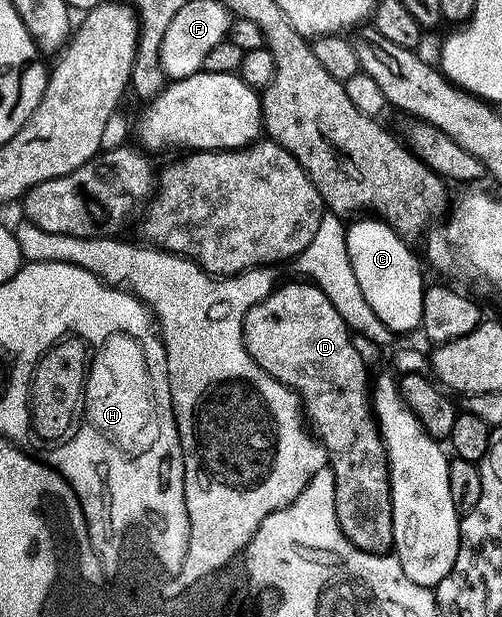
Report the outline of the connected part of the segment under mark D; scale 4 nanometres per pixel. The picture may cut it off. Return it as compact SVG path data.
M297 280L293 286L284 286L267 295L264 301L251 307L243 315L244 320L244 349L250 352L250 356L269 374L274 380L278 380L284 386L289 386L295 394L300 395L300 401L304 407L307 421L310 423L310 430L313 435L328 449L328 466L336 477L336 511L338 512L338 524L342 532L350 540L352 546L356 546L367 554L391 555L394 550L394 512L392 511L392 473L388 467L388 450L384 447L384 437L380 434L380 423L376 421L374 407L369 398L370 378L368 382L368 366L360 355L358 347L352 343L354 334L343 322L342 316L338 314L337 308L327 299L327 296L315 284L305 284Z

